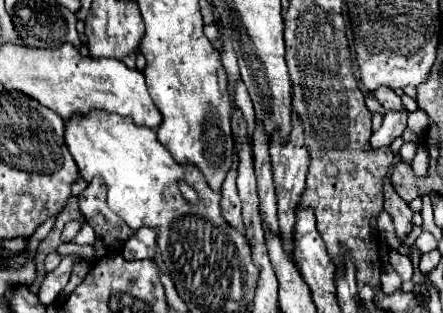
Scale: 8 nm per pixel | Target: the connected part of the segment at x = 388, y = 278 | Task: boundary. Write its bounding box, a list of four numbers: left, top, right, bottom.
[380,263,402,294]

